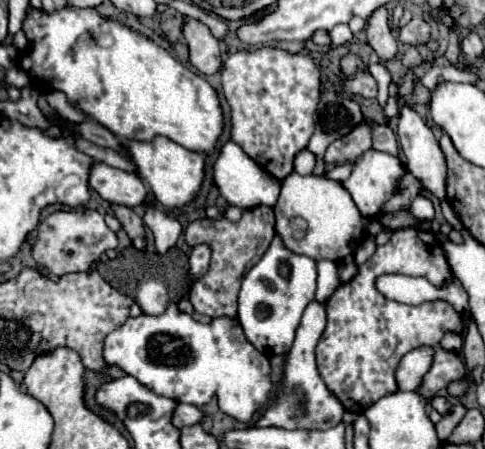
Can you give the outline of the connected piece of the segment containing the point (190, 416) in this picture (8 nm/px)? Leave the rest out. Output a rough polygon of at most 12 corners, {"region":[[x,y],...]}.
{"region":[[177,404],[173,424],[177,428],[203,422],[197,406]]}

